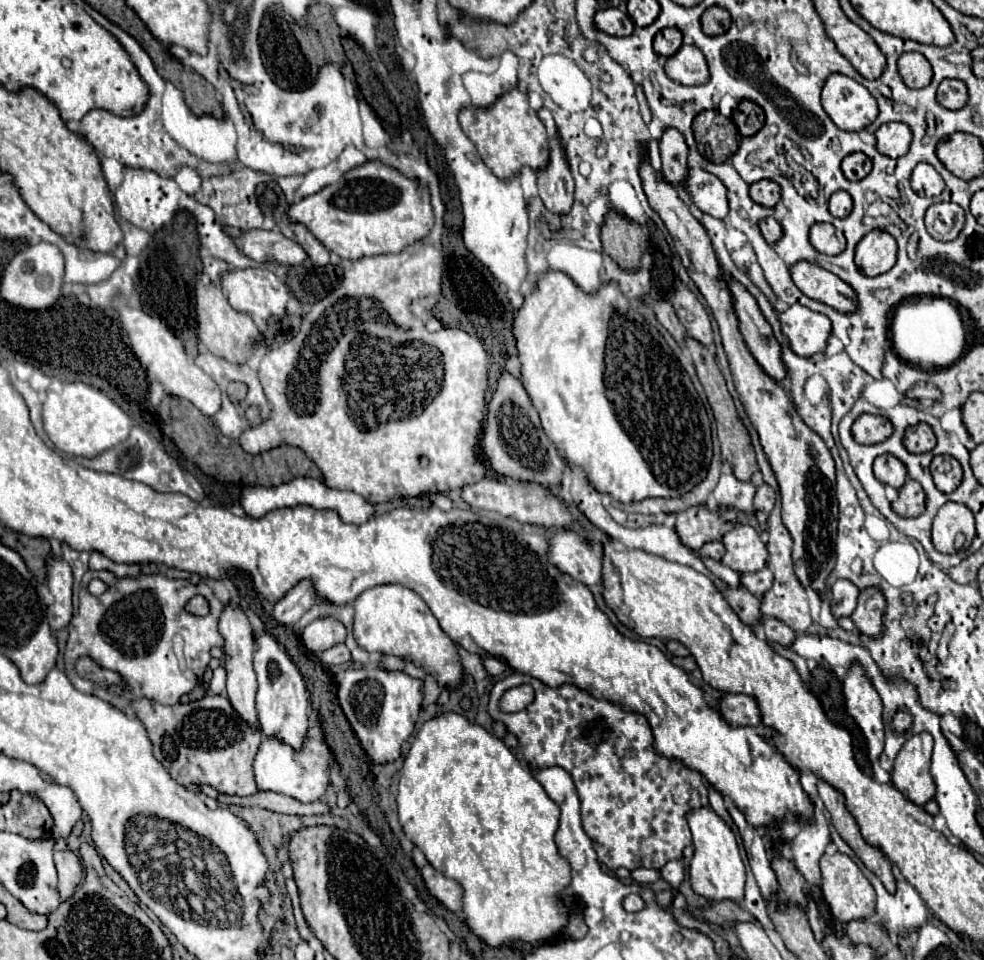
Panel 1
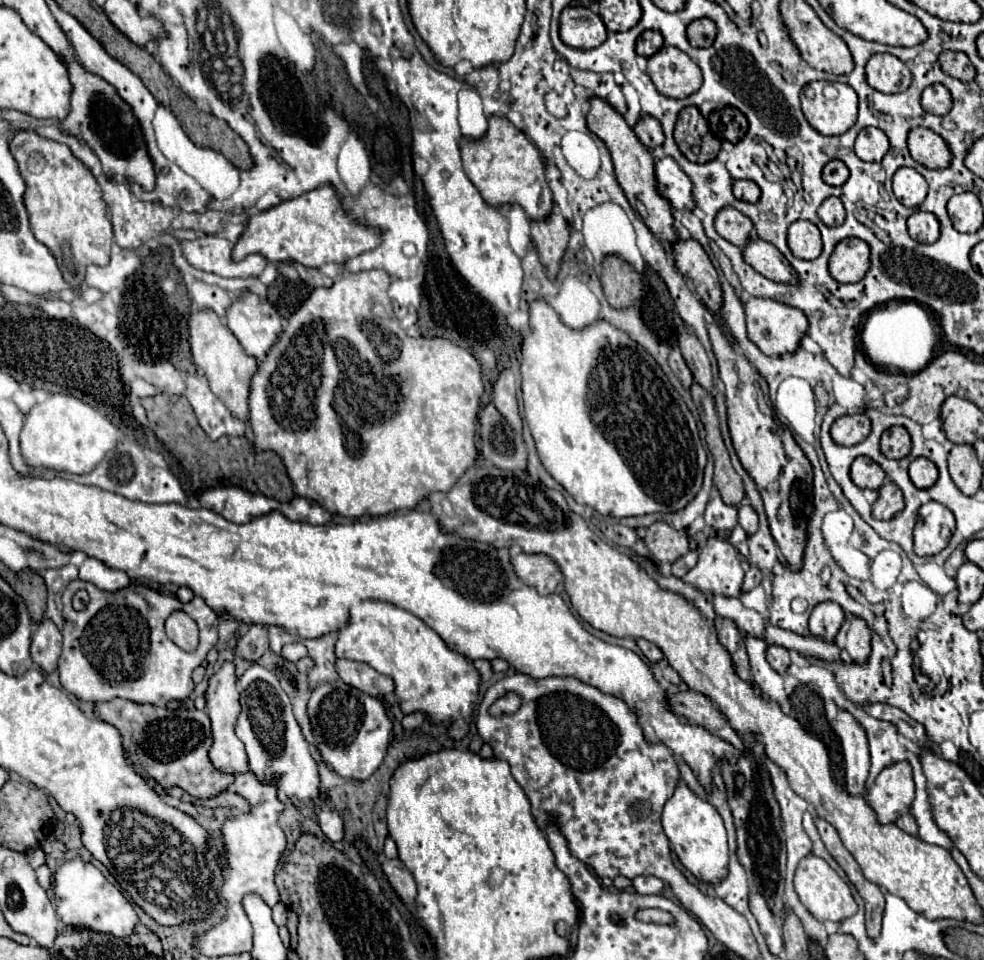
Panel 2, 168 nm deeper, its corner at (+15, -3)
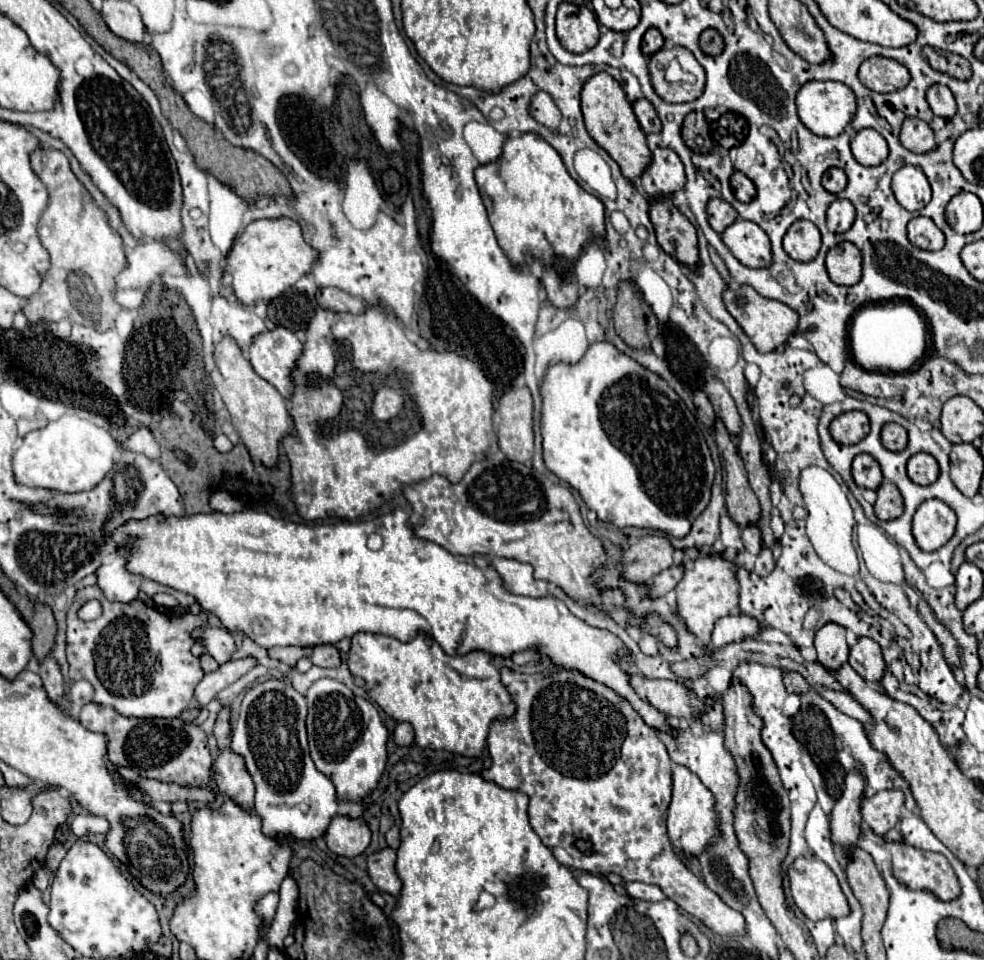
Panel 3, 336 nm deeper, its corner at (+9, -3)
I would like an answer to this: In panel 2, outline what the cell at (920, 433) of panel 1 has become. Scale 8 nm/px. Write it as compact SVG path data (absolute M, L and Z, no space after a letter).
M890 427L882 433L880 449L888 459L902 459L910 453L912 441L904 427Z

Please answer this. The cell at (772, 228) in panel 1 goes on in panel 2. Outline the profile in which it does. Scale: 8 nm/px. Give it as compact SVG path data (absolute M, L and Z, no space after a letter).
M724 207L716 213L714 217L714 227L718 231L718 235L722 235L726 241L738 245L738 247L744 247L754 225L752 221L742 215L738 209L732 209L732 207Z

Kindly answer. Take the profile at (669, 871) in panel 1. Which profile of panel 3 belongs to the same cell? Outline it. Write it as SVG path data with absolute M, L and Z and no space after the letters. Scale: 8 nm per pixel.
M640 881L626 883L626 891L628 891L630 897L644 899L644 901L662 901L662 899L666 899L664 891L658 885L648 885L648 883L640 883Z

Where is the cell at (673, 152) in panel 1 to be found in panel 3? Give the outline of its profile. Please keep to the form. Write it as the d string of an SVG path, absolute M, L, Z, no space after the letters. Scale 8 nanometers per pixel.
M638 99L632 107L634 107L634 113L636 113L636 117L638 117L638 123L640 123L640 127L642 127L642 131L644 131L646 135L650 135L650 133L660 133L660 131L662 131L662 123L660 123L660 119L658 119L658 113L656 113L654 105L650 105L650 101Z

